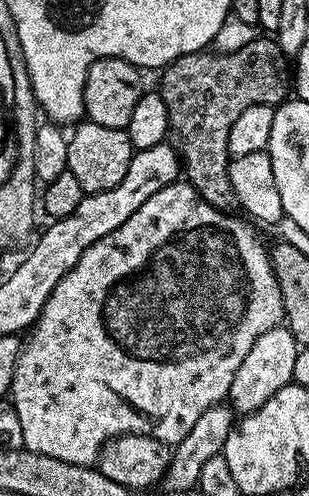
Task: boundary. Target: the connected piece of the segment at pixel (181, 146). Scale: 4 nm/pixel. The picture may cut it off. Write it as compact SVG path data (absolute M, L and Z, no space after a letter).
M259 34L255 40L232 53L204 50L185 54L162 69L160 76L163 77L157 84L157 90L161 98L165 98L165 106L169 110L169 136L175 151L179 153L181 172L186 183L192 184L200 198L209 202L209 206L219 208L222 212L234 213L237 201L229 182L229 166L233 159L229 150L229 130L233 130L233 122L237 122L237 118L241 118L241 113L249 110L249 106L278 106L292 95L293 68L289 57L281 50L278 39Z

